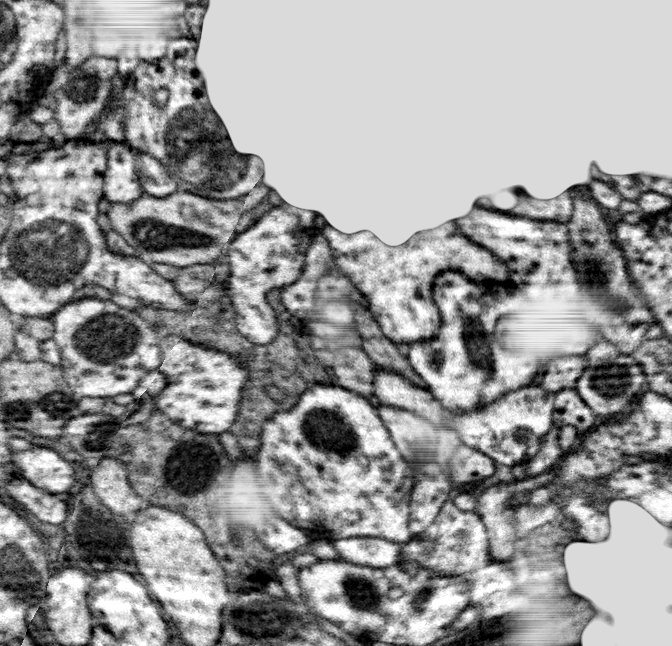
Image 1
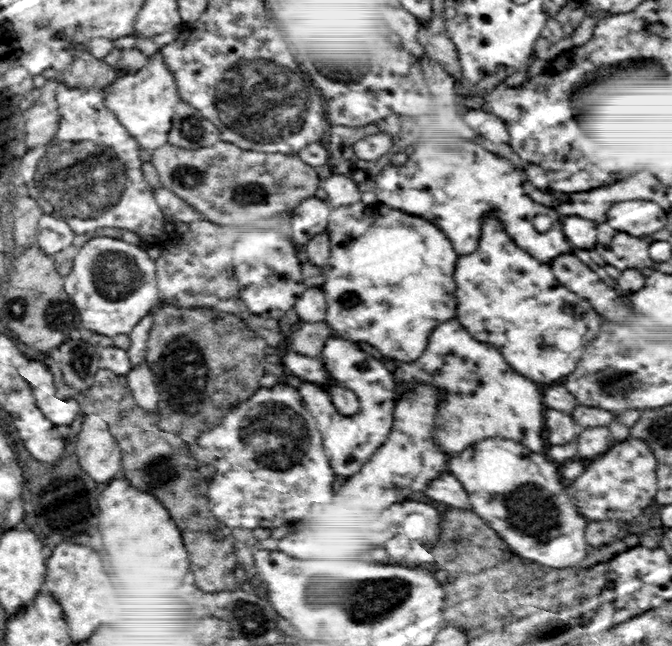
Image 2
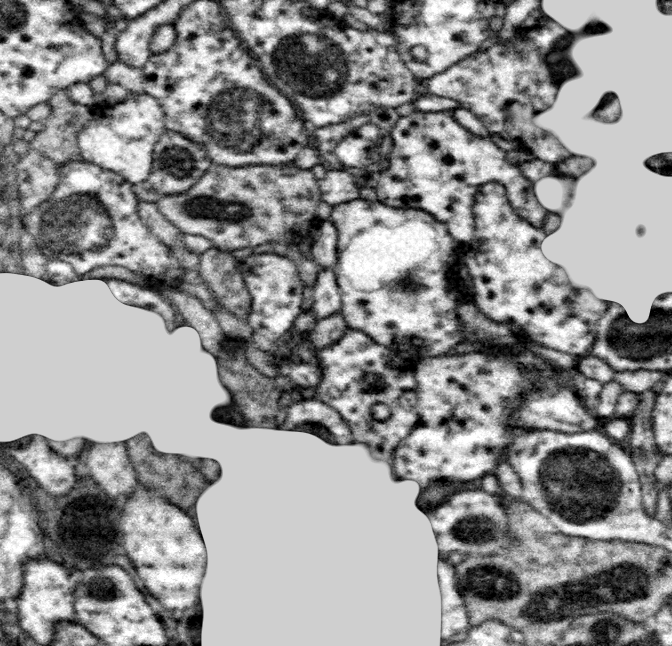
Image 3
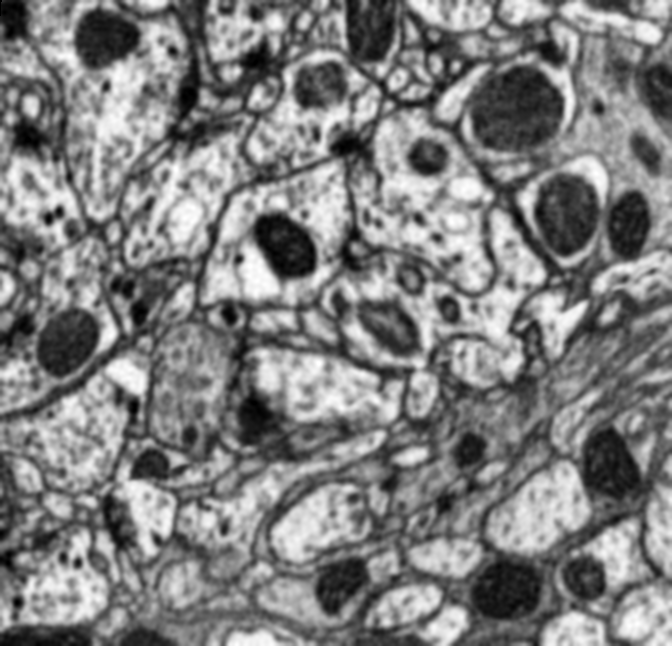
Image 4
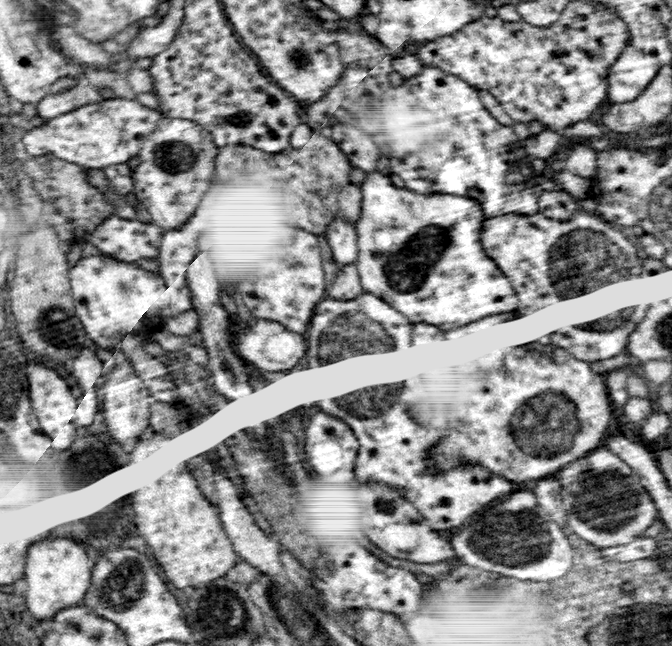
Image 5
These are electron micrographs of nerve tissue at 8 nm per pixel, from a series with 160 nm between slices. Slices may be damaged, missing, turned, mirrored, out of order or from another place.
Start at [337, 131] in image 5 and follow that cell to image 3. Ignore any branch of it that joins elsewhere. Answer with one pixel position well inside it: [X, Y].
[338, 188]

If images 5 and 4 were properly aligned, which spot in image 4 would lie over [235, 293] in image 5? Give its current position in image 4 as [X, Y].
[360, 430]

